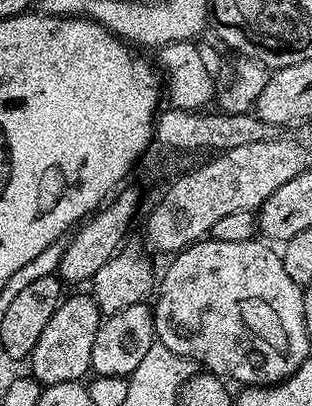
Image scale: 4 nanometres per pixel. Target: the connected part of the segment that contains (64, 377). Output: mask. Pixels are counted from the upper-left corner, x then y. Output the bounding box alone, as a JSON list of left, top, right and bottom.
[29,294,101,386]

